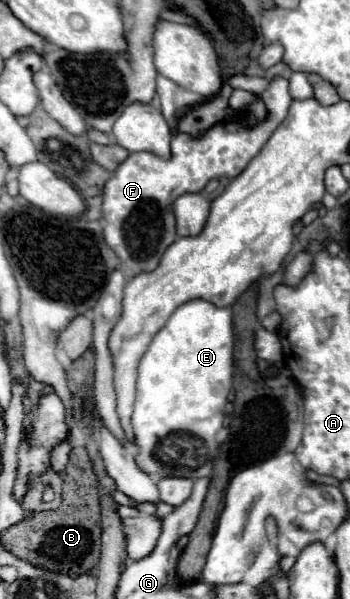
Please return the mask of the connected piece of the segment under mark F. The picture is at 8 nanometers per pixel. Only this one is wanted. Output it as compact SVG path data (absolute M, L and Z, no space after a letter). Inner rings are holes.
M275 77L263 93L267 105L267 119L257 127L245 127L241 119L223 121L211 127L205 135L193 139L177 133L171 141L171 159L163 161L153 153L131 153L103 189L103 219L107 245L117 253L121 267L133 275L139 271L155 271L163 251L177 239L173 203L179 195L199 193L211 179L237 177L247 163L261 151L277 125L287 117L291 105L289 81Z

